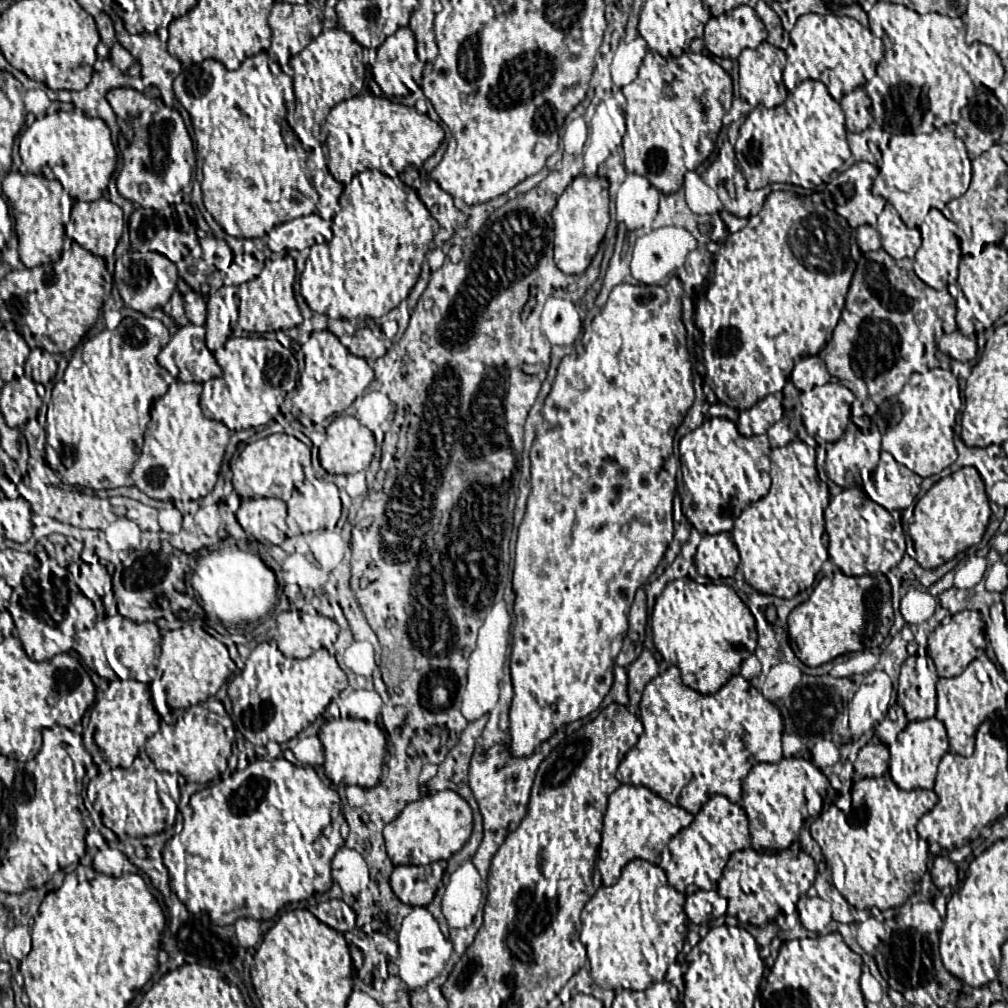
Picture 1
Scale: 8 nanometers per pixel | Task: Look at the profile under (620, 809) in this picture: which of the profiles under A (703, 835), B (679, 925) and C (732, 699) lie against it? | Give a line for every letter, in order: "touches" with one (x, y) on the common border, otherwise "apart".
A: touches (672, 838)
B: touches (626, 864)
C: touches (660, 797)

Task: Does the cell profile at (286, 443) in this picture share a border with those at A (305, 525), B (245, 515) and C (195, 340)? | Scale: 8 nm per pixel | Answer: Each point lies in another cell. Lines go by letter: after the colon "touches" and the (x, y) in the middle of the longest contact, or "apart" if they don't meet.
A: touches (295, 484)
B: touches (270, 496)
C: apart

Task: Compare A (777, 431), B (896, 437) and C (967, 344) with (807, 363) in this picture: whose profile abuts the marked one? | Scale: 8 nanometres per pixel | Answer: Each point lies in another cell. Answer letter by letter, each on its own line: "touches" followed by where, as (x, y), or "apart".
A: apart
B: apart
C: apart

